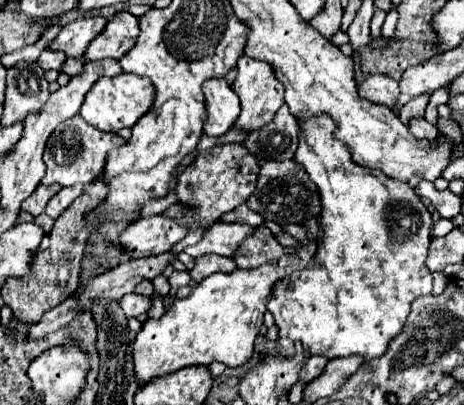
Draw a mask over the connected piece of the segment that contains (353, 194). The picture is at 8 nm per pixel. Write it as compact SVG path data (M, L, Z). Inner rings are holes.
M329 116L297 118L299 144L293 160L305 168L311 182L319 190L321 200L321 244L313 256L313 264L301 272L291 272L281 278L267 308L275 316L279 328L279 346L285 354L293 356L293 344L301 340L303 348L311 354L331 358L351 356L361 352L367 360L381 356L389 340L401 332L409 316L411 302L417 296L431 294L433 276L425 266L427 248L431 242L431 212L423 206L413 186L393 180L383 172L363 168L351 160L351 150L333 136L335 124Z

